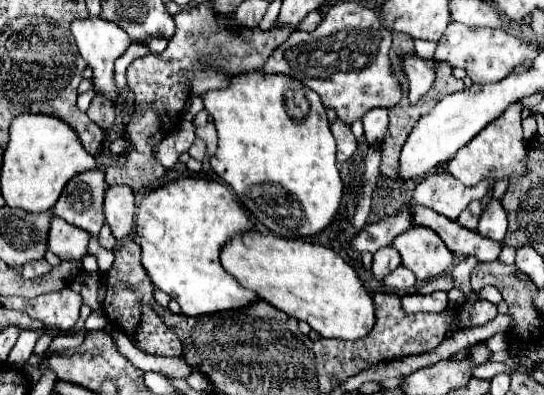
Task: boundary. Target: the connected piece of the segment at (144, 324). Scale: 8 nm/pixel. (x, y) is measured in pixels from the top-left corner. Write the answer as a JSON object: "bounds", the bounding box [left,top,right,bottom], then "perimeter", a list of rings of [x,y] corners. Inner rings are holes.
{"bounds":[134,305,183,355],"perimeter":[[[141,305],[141,319],[134,345],[151,355],[179,355],[183,353],[181,341],[155,313],[146,305]]]}

